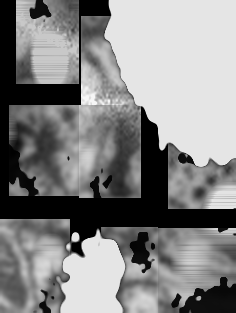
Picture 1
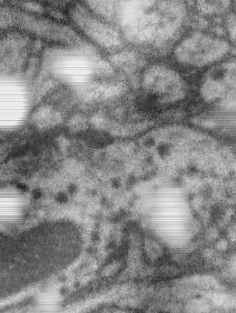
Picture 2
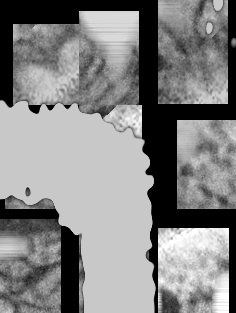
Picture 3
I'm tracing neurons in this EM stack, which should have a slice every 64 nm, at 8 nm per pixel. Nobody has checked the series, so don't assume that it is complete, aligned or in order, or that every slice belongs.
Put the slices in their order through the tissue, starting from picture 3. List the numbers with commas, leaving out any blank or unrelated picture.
3, 2, 1

